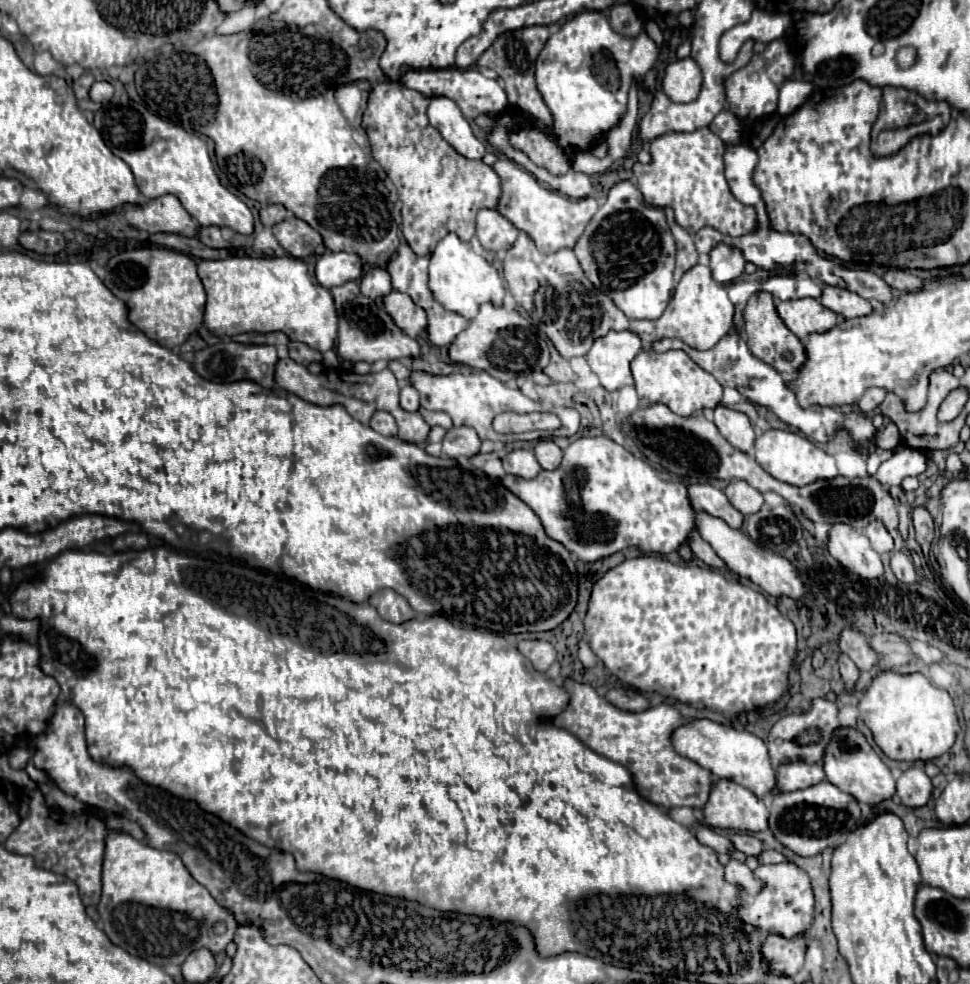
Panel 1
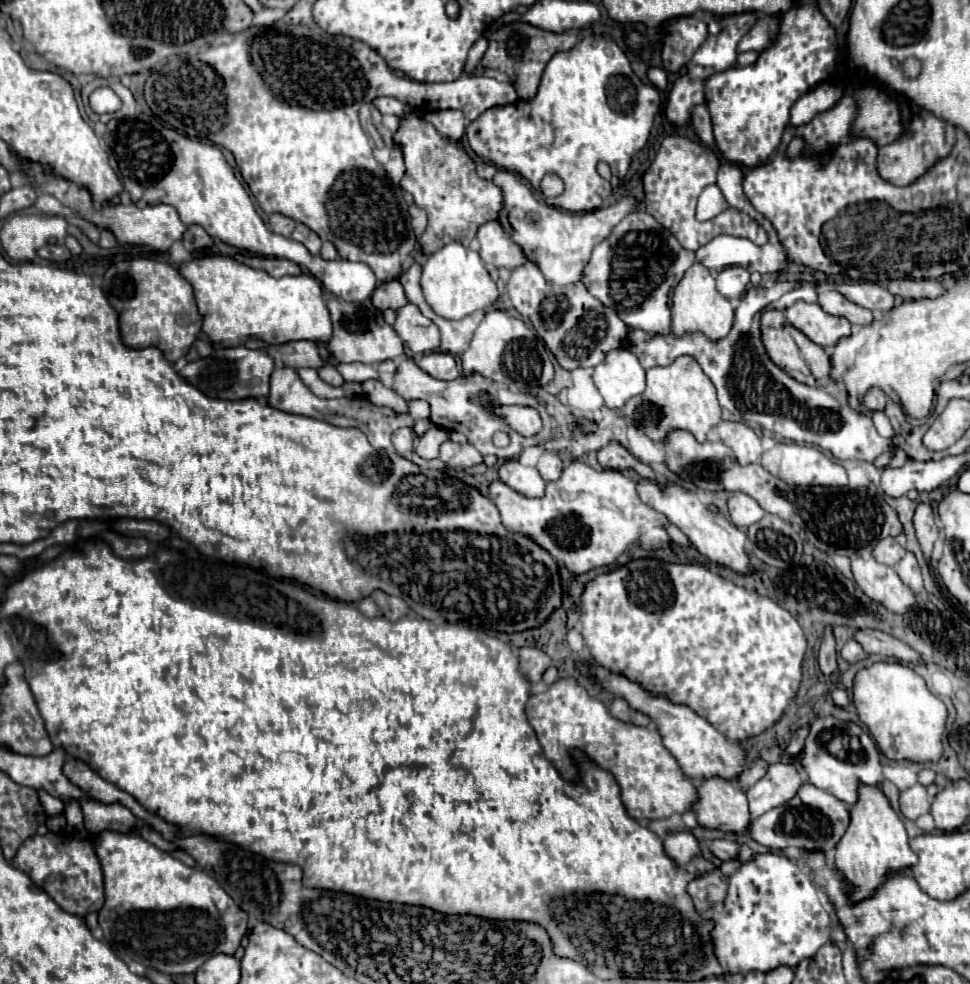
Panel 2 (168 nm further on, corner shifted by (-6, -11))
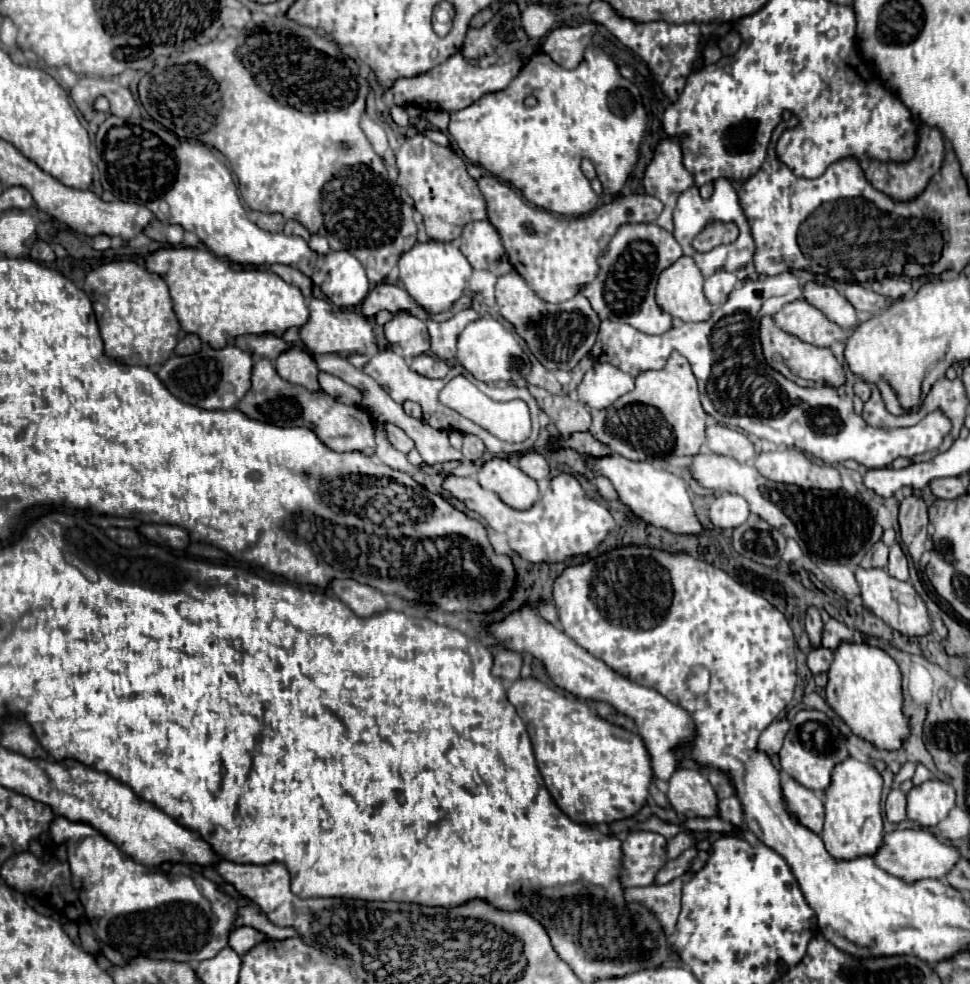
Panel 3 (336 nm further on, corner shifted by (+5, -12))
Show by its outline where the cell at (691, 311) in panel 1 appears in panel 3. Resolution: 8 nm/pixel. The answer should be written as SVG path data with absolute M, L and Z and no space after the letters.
M681 256L659 276L657 304L681 322L705 322L713 306L703 294L703 274L693 258Z

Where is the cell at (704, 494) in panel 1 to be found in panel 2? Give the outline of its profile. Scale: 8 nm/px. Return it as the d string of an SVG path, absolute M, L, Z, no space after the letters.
M610 441L606 447L602 447L598 453L598 463L602 467L612 467L614 471L624 471L624 469L634 469L640 477L656 477L656 473L642 461L638 461L626 447L622 447L618 441Z

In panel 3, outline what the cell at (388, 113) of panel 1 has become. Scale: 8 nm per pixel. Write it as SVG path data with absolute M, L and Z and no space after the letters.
M415 134L405 140L405 146L397 152L397 168L399 178L397 184L405 188L405 192L413 198L417 212L423 216L425 232L435 242L457 240L461 236L463 226L455 226L457 220L487 220L487 204L481 196L477 182L467 174L465 162L449 148L443 148L431 142L423 134Z

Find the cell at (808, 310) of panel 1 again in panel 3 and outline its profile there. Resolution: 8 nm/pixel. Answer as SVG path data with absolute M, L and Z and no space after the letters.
M795 300L791 304L785 304L773 316L773 320L781 330L813 346L829 348L833 342L843 342L847 338L847 332L841 326L831 322L821 310L811 306L807 300Z

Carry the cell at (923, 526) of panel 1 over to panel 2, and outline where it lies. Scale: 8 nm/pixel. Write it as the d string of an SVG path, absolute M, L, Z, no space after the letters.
M918 503L916 513L914 513L914 529L916 529L918 543L922 547L922 553L924 553L926 561L930 561L932 547L934 547L934 541L938 537L938 527L934 521L934 511L928 503Z

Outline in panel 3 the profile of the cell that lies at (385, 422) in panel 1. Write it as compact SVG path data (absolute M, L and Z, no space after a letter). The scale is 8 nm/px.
M385 424L385 434L387 434L387 440L393 444L393 448L397 448L399 452L409 452L415 444L413 444L413 440L401 430L401 428L397 428L395 424Z

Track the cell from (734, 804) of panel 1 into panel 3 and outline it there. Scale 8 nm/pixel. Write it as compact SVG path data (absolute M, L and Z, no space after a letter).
M679 768L669 780L669 802L679 816L711 818L719 816L719 798L701 770Z

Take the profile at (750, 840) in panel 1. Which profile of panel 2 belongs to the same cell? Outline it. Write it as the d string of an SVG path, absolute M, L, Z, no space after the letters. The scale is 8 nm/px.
M714 839L710 851L712 851L712 855L718 857L720 861L728 861L728 859L736 857L736 853L738 853L738 843L726 841L726 839Z

